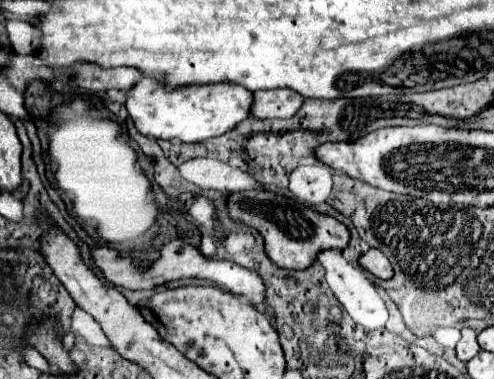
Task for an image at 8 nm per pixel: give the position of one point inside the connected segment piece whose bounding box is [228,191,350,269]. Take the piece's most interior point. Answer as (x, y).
(293, 234)

